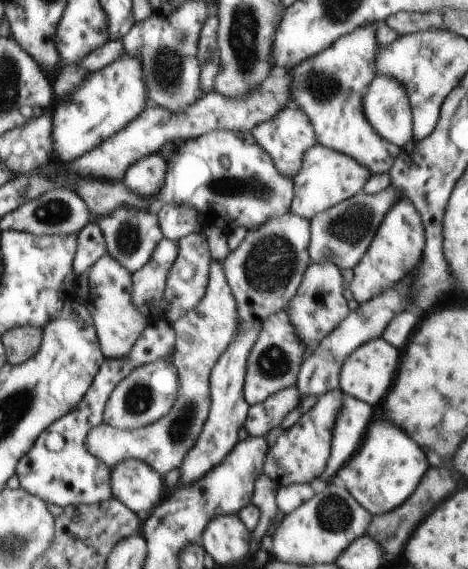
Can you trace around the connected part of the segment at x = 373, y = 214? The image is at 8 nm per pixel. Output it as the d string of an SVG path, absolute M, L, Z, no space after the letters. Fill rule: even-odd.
M391 185L376 194L366 194L360 191L348 200L316 214L309 222L308 252L311 264L318 264L322 260L330 260L331 262L330 258L332 258L332 260L336 260L336 264L340 262L340 264L346 264L353 269L372 244L388 210L404 196L404 192L392 188ZM350 246L352 246L352 252L350 252Z

